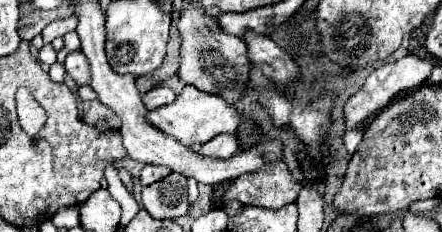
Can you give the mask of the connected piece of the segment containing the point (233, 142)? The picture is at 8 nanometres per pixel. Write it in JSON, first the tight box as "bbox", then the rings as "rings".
{"bbox":[201,134,241,158],"rings":[[[219,134],[201,146],[201,154],[215,156],[215,158],[229,158],[239,150],[241,150],[241,142],[237,134]]]}

